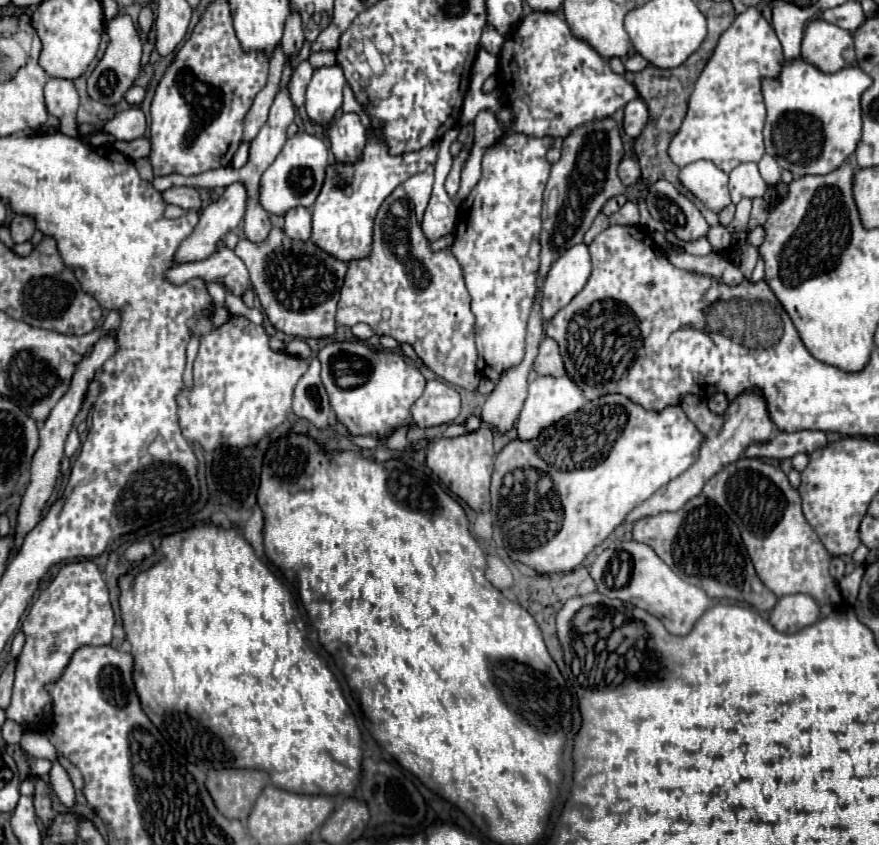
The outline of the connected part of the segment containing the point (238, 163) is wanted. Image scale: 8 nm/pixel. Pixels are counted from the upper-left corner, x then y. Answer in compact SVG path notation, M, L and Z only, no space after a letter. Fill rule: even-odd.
M243 142L243 144L239 146L239 150L235 152L235 156L233 156L233 160L231 160L231 166L233 166L233 168L243 168L243 166L247 164L247 158L249 158L249 142Z

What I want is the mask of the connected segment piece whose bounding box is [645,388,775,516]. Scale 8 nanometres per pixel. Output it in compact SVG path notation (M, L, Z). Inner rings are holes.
M747 388L743 394L739 394L731 404L729 408L719 416L715 412L711 412L707 408L707 402L701 400L701 398L695 398L693 394L685 394L681 398L681 408L683 412L695 422L695 426L699 428L701 434L705 434L705 442L701 446L701 454L699 454L699 460L687 468L679 478L671 480L667 486L663 486L657 494L653 494L645 506L649 508L651 516L653 514L659 514L659 512L675 512L679 508L683 508L683 504L687 500L691 500L693 496L701 494L705 482L715 476L725 464L731 464L735 462L743 450L753 444L753 442L765 442L771 438L771 434L775 432L775 424L773 420L769 418L769 410L767 410L767 402L763 398L763 392L759 388Z

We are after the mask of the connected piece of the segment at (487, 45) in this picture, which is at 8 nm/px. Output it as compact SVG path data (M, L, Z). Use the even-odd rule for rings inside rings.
M487 26L487 28L483 30L481 46L483 46L487 52L491 52L493 56L499 56L503 42L505 42L505 38L503 38L503 36L493 28L493 26Z

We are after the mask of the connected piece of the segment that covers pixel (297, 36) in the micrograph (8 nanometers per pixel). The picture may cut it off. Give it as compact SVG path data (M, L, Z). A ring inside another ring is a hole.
M291 12L287 16L287 22L285 22L285 30L283 30L283 50L285 54L299 54L301 46L305 42L305 36L303 36L303 26L301 26L301 14L299 12Z

